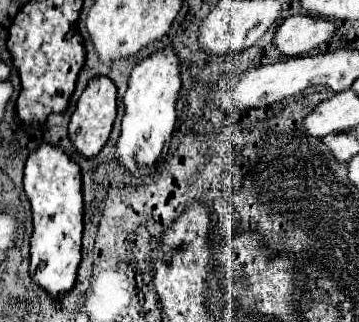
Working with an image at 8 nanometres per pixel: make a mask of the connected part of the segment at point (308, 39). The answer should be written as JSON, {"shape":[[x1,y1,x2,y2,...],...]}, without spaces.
{"shape":[[291,16,287,18,275,34,275,46,285,56,299,56,307,54,313,48,325,44,335,34,335,24,325,18,311,18,311,16]]}

